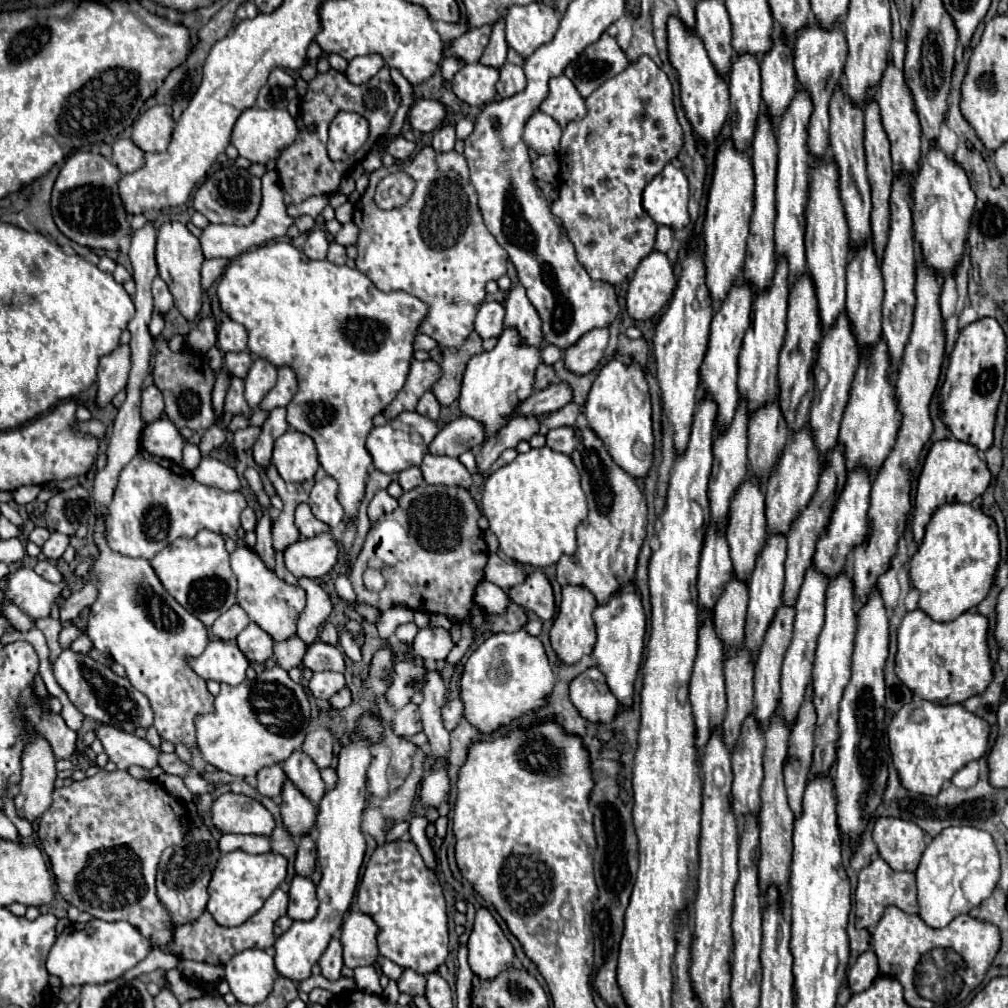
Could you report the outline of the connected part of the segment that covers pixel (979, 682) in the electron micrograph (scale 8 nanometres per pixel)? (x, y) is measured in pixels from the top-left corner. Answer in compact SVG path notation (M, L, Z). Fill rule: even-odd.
M922 610L906 612L898 628L896 674L914 694L934 704L962 704L970 696L982 694L992 682L992 660L990 660L990 648L988 648L988 618L978 612L964 612L952 622L936 622Z

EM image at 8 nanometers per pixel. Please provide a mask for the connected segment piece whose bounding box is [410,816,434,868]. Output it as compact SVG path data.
M414 816L410 820L410 836L412 836L412 842L418 846L426 866L434 868L434 852L428 844L428 838L426 838L426 826L428 826L428 820L424 816Z

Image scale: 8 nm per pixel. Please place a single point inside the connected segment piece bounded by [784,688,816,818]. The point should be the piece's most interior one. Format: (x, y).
(797, 766)

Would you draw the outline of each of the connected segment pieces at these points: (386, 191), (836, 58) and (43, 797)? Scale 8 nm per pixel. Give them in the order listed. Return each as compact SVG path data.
M390 174L380 180L376 190L376 204L384 210L404 206L414 190L414 180L408 174Z
M834 24L832 30L822 30L820 26L808 26L798 32L794 48L796 48L794 50L794 66L796 66L798 84L810 94L810 100L814 106L810 122L808 122L808 152L820 160L828 152L828 126L830 126L828 104L830 104L830 98L834 96L834 92L840 84L838 80L844 72L846 38L844 38L840 24Z
M44 738L30 742L22 756L22 782L20 794L14 798L20 818L38 820L52 802L52 790L56 780L56 760L50 744Z

